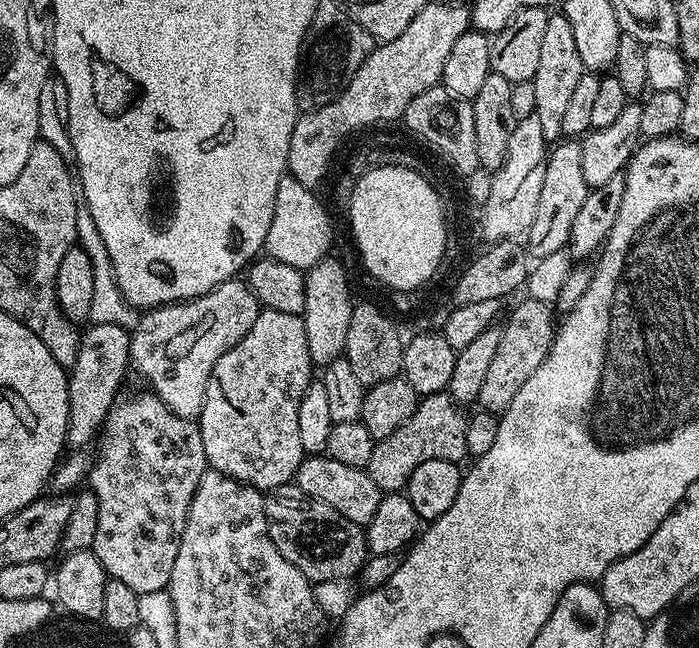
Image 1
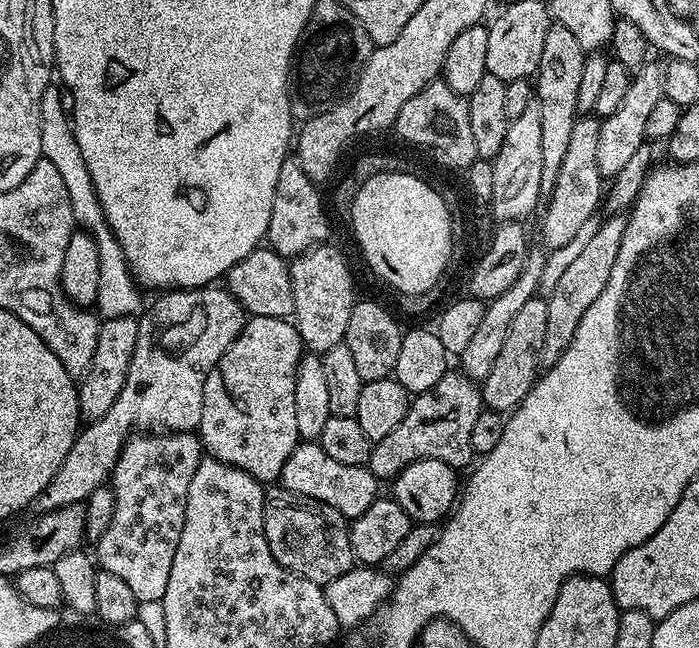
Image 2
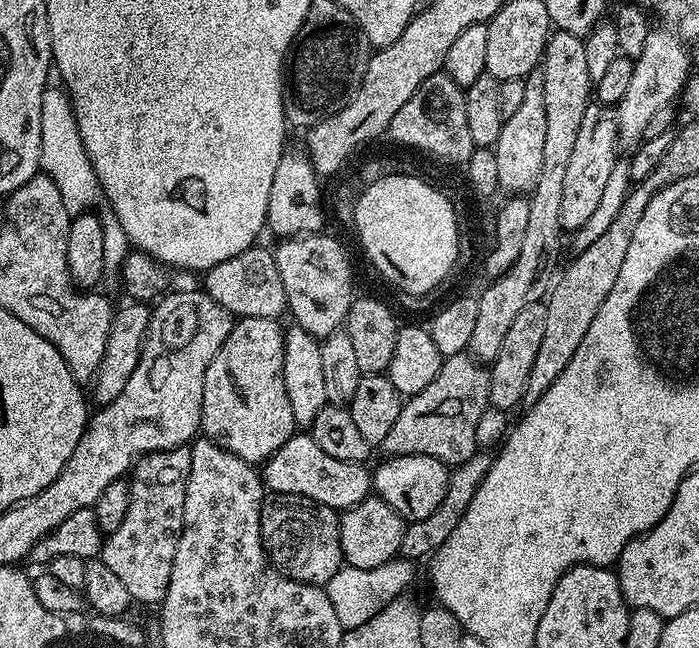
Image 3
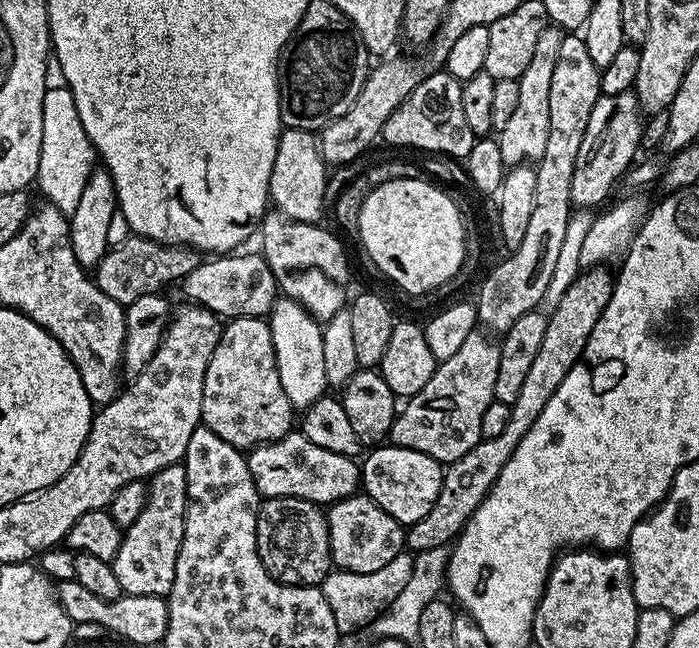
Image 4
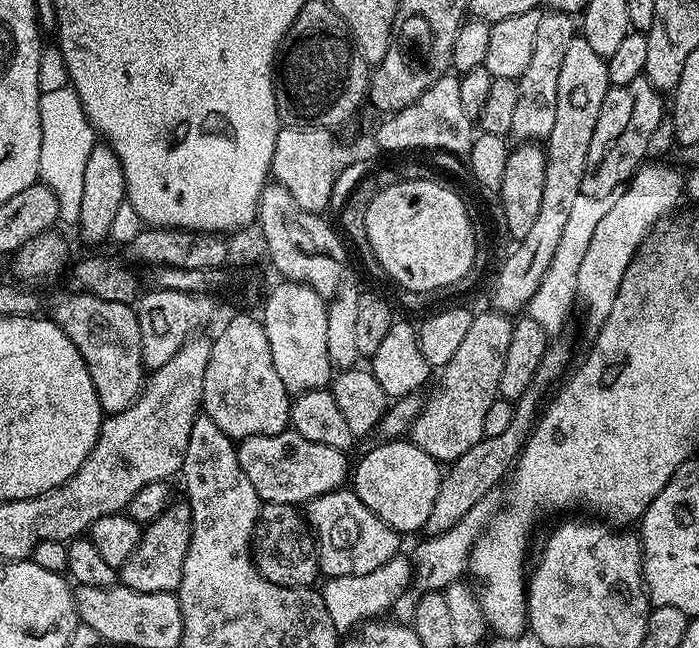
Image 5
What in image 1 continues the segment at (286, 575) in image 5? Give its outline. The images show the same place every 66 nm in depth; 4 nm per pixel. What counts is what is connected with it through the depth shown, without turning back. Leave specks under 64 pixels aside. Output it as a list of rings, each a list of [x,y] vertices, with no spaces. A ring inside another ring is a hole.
[[[295,483],[271,489],[265,495],[264,509],[268,533],[274,546],[278,546],[278,554],[282,554],[286,562],[298,566],[307,580],[351,581],[370,555],[368,537],[361,525],[342,518],[334,506],[326,506],[326,502],[318,502],[318,498],[310,498],[310,494],[297,488]]]

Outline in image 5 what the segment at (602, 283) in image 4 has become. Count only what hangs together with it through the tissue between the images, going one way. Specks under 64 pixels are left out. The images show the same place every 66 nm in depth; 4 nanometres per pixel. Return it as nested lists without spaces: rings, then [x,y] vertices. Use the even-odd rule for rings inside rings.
[[[549,343],[546,354],[542,354],[542,362],[538,365],[538,371],[534,373],[533,381],[530,382],[521,398],[514,402],[513,421],[509,423],[509,429],[505,429],[495,438],[484,437],[475,443],[470,450],[466,450],[461,458],[449,463],[440,479],[434,508],[430,510],[430,515],[424,523],[423,531],[428,536],[437,536],[450,530],[479,499],[484,498],[486,493],[493,491],[498,486],[496,484],[503,477],[505,479],[509,475],[535,428],[548,390],[556,380],[560,382],[565,379],[566,373],[569,371],[568,363],[571,360],[572,348],[570,345]]]

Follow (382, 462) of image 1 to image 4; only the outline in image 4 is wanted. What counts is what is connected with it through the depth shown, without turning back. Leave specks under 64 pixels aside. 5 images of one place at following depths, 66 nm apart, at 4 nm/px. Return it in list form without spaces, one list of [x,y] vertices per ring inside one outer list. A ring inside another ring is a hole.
[[[487,331],[471,332],[451,358],[437,363],[430,382],[418,394],[407,397],[405,404],[408,405],[399,409],[388,440],[395,447],[430,454],[442,466],[469,453],[482,439],[482,413],[496,399],[494,382],[498,382],[499,357],[499,343]]]

